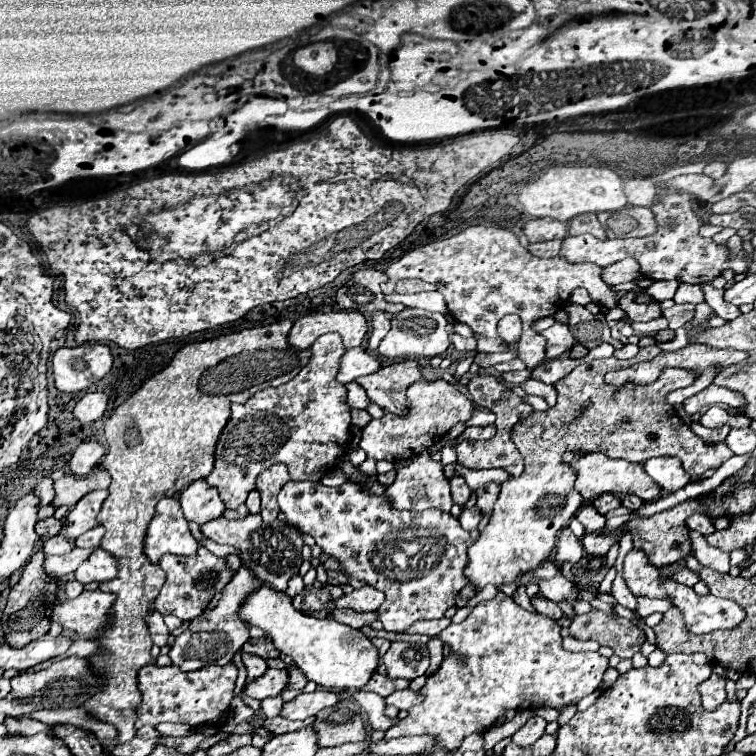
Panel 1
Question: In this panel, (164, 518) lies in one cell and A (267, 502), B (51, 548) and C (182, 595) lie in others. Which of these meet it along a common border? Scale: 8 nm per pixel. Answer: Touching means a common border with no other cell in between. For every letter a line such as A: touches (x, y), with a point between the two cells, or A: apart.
A: apart
B: apart
C: touches (179, 555)

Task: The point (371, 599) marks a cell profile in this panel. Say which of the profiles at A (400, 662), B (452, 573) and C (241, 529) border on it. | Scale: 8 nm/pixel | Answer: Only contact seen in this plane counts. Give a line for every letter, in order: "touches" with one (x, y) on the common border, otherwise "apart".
A: apart
B: touches (378, 590)
C: apart

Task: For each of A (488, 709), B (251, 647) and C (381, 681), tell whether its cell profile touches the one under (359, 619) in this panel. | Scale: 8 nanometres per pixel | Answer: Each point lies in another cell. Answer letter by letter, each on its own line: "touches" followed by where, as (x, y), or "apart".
A: apart
B: apart
C: apart

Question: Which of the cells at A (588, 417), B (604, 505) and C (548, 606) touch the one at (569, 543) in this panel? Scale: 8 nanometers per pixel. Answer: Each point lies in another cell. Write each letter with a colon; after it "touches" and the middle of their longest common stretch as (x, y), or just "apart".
A: touches (556, 539)
B: apart
C: apart

